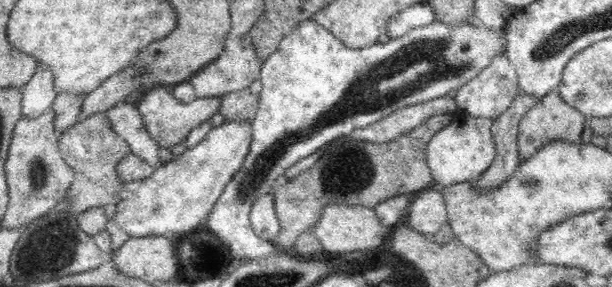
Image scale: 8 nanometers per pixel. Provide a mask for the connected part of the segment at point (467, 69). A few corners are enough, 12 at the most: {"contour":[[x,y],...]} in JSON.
{"contour":[[314,17],[264,61],[243,166],[205,223],[278,254],[256,199],[289,167],[446,96],[504,27],[434,21],[346,47]]}

